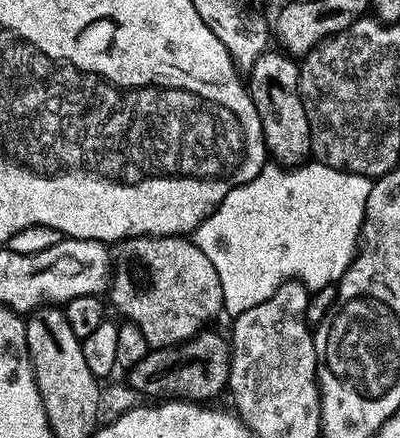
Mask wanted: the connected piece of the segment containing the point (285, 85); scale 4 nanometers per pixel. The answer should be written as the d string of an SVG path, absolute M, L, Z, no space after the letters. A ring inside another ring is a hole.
M267 50L255 59L248 68L248 87L262 119L266 144L273 159L286 166L297 166L311 155L312 130L299 88L299 61L285 51L277 51Z

